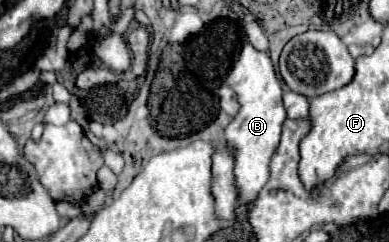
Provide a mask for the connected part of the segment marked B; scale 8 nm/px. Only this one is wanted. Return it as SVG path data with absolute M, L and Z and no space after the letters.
M248 42L242 46L238 60L226 78L226 84L238 94L238 102L240 102L240 112L226 126L224 142L232 150L234 160L236 160L234 176L236 176L236 186L240 190L238 220L244 222L246 204L256 198L258 190L268 180L268 162L280 142L282 122L286 120L286 110L282 104L282 84L274 72L268 52L258 52Z

